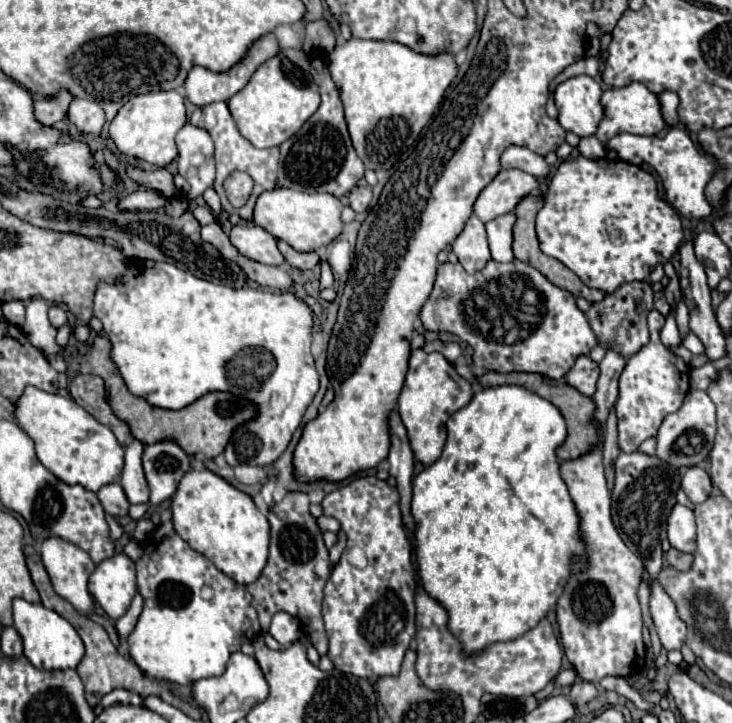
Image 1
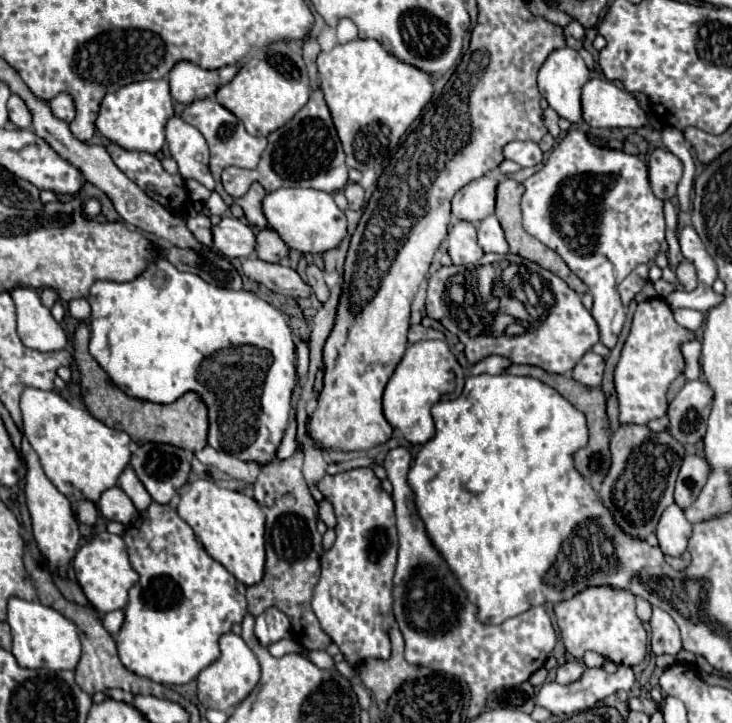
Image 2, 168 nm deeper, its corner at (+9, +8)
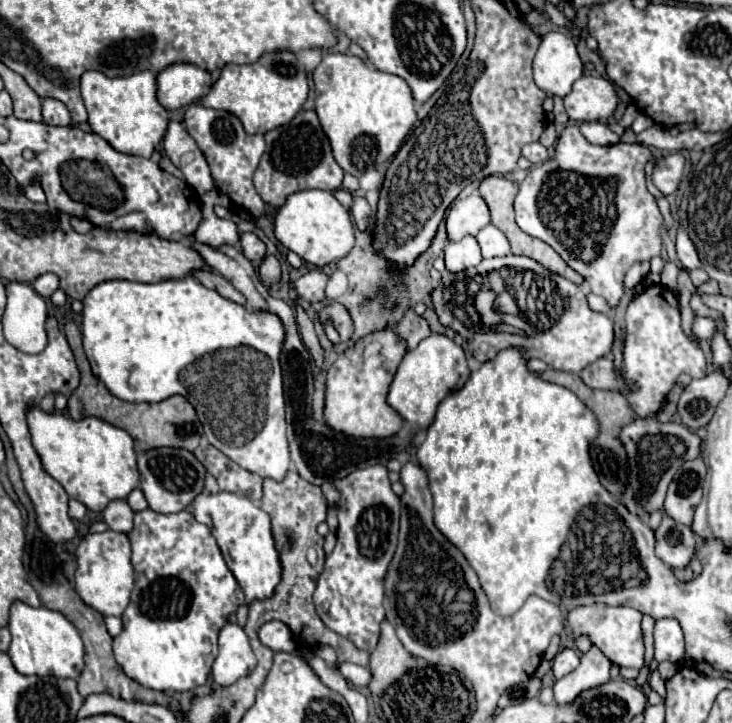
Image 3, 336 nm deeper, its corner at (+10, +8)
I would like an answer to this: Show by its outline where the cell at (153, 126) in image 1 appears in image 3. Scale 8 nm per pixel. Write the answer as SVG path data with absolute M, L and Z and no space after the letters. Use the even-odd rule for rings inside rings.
M97 70L85 72L81 78L81 94L91 130L105 138L117 152L151 158L169 124L169 112L157 102L155 88L155 74L149 70L141 70L129 78L109 78Z

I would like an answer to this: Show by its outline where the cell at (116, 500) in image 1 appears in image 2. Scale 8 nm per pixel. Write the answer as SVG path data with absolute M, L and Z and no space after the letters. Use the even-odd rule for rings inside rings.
M112 486L102 492L98 508L104 518L116 520L122 524L130 524L130 522L134 522L134 518L138 518L138 510L134 508L130 498L118 486Z

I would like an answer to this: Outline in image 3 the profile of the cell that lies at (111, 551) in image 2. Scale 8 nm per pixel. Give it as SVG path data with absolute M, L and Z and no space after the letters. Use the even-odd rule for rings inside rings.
M107 530L103 534L87 534L77 546L77 570L75 570L75 590L81 600L101 612L103 616L121 616L129 604L133 590L133 566L131 566L131 546L127 534Z

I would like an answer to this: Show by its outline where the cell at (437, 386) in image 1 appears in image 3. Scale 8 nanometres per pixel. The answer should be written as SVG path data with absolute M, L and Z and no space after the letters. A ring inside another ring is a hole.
M431 334L429 338L421 340L415 350L405 352L403 362L391 384L387 402L411 424L413 432L419 432L433 422L441 400L459 390L467 382L467 378L469 368L463 348L445 334Z

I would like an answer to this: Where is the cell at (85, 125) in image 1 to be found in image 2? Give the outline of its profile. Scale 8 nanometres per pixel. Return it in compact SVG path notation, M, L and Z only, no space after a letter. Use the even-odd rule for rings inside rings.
M62 92L58 94L56 98L50 100L50 108L52 108L52 114L64 122L72 122L76 118L76 106L74 106L74 98L70 98L70 94Z

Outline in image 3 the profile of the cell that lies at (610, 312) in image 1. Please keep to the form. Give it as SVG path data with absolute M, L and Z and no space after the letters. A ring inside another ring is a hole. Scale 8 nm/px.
M637 262L625 274L625 288L635 288L649 274L649 262Z

